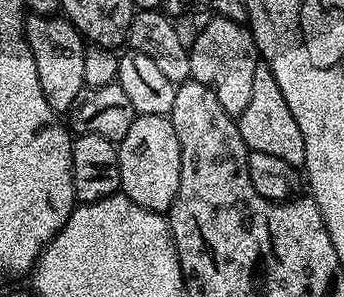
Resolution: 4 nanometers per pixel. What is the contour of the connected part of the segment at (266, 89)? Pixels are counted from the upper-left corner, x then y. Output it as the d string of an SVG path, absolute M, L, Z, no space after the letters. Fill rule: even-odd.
M262 61L257 62L254 69L254 86L250 92L250 101L246 109L238 117L242 141L248 151L271 153L282 161L290 161L298 169L303 168L306 157L306 145L302 141L302 129L298 129L298 121L294 121L294 113L290 113L290 105L286 105L286 97L282 97L282 89L278 89L278 81L274 81L274 73Z

